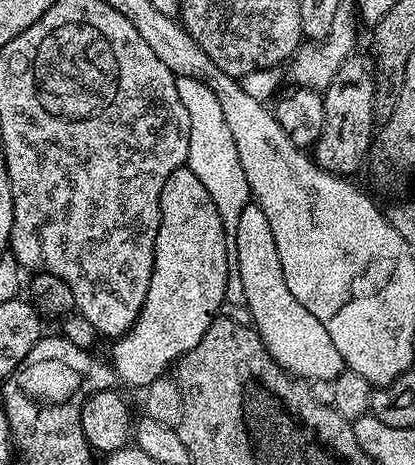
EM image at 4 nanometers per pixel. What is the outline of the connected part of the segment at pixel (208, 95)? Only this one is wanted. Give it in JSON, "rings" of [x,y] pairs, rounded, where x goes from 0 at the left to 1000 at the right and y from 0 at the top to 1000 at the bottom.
{"rings":[[[448,159],[424,161],[427,211],[436,211],[436,228],[455,245],[455,331],[448,361],[475,374],[484,400],[513,426],[513,443],[523,443],[523,460],[533,460],[533,486],[542,495],[542,598],[545,652],[593,654],[590,617],[581,606],[578,574],[571,555],[571,477],[595,439],[607,437],[605,402],[590,383],[590,366],[581,366],[581,340],[571,340],[571,305],[561,305],[561,286],[542,262],[542,245],[533,239],[533,219],[523,219],[523,202],[504,194],[492,172],[477,172]]]}

